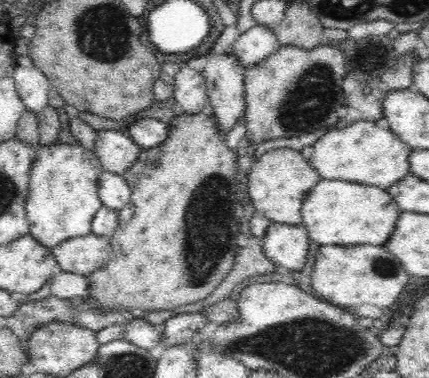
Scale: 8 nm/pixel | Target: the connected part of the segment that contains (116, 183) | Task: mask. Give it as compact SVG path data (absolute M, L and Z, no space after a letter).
M102 170L98 174L98 195L105 207L121 211L129 202L131 189L123 175Z

